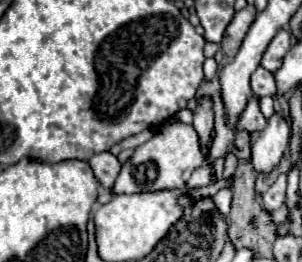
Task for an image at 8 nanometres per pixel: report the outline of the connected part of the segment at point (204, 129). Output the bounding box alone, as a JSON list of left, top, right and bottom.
[194,97,214,155]

